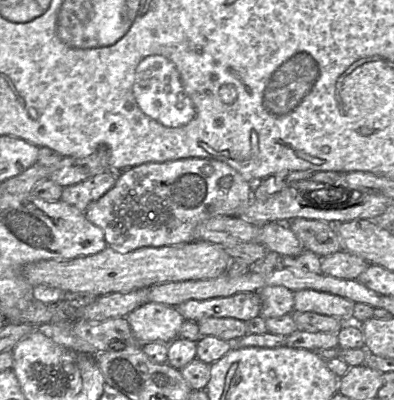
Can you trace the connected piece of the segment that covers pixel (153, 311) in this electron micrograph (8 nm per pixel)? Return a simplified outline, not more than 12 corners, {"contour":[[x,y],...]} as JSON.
{"contour":[[147,302],[125,317],[139,344],[169,344],[185,318]]}

